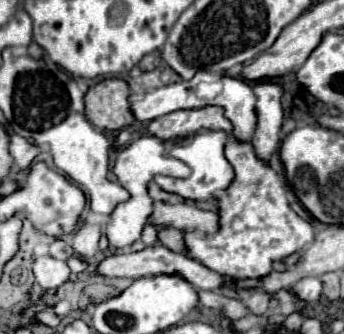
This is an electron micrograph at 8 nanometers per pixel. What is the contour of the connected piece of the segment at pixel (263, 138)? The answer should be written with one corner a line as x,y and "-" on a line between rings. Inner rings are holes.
258,82
258,84
254,84
254,94
258,98
258,102
256,102
258,128
252,136
252,146
254,146
254,152
258,154
258,158
262,158
264,162
270,162
272,154
278,150
278,144
280,144
280,126
282,126
280,96
282,96
282,88
274,82

